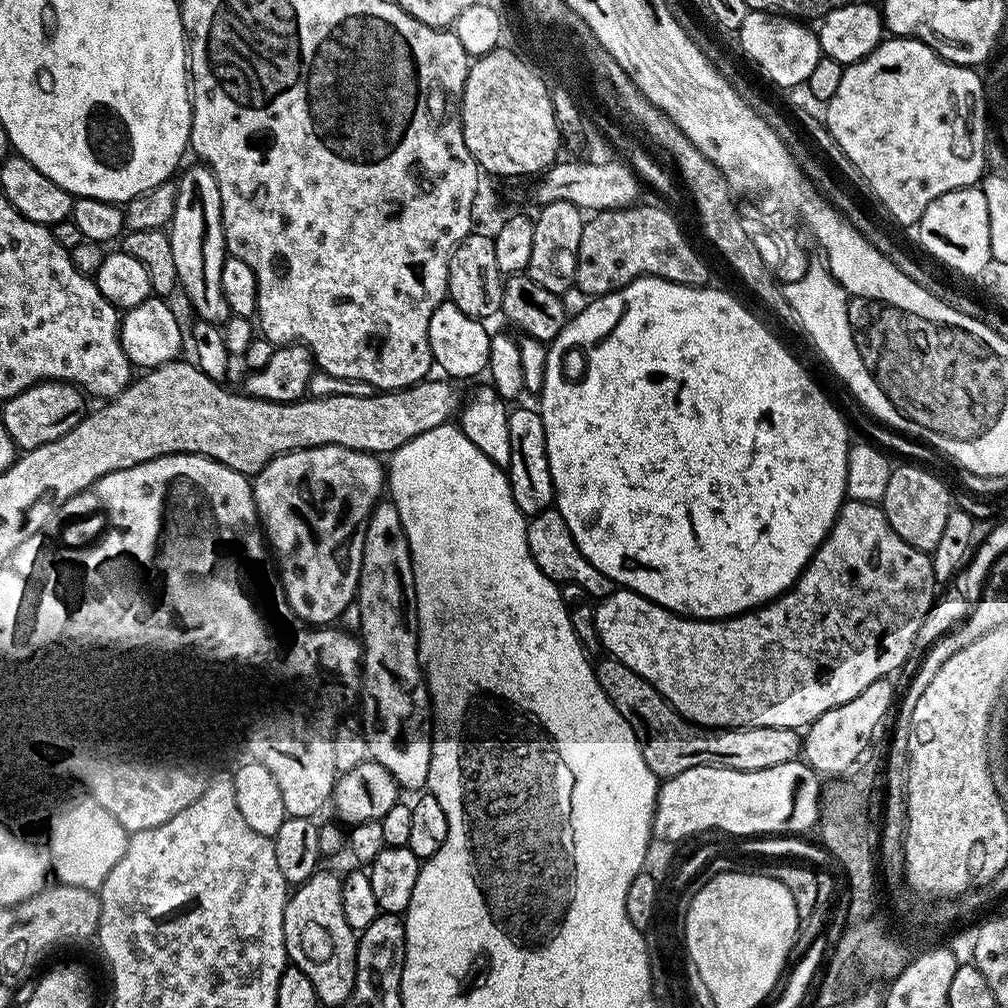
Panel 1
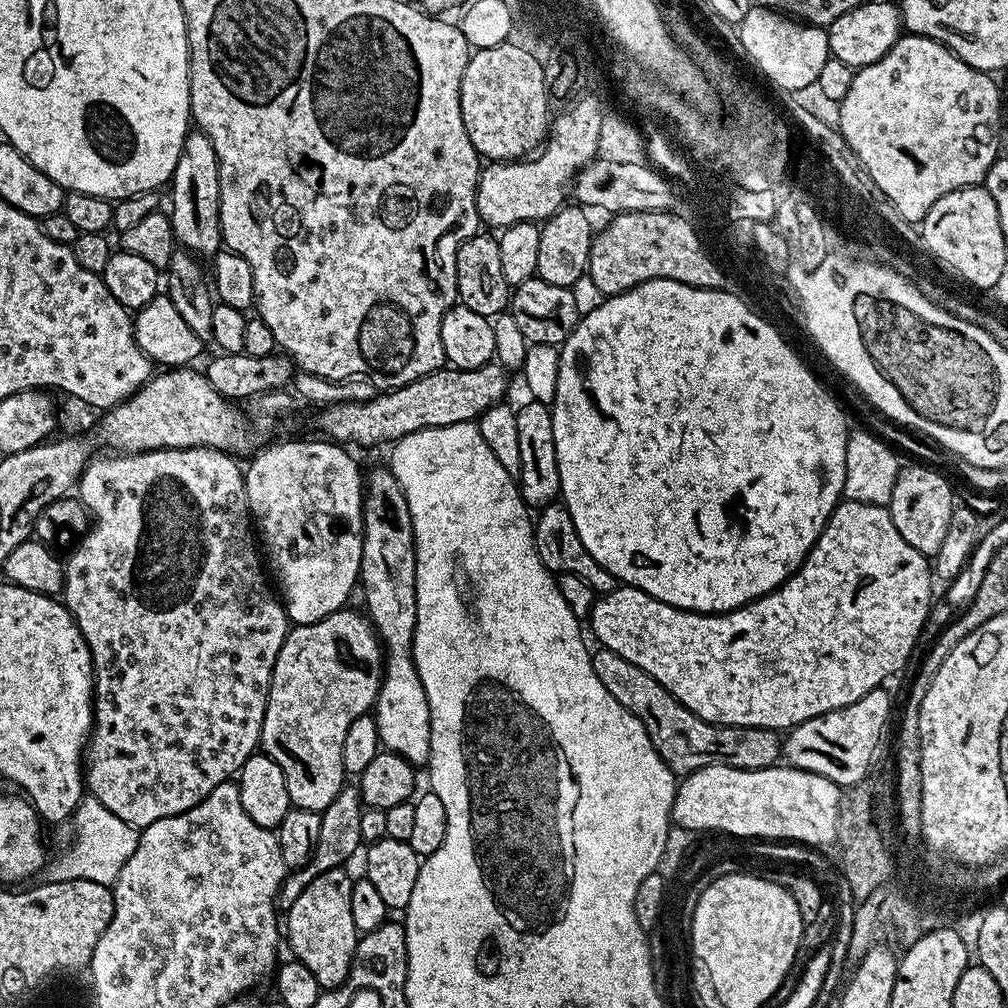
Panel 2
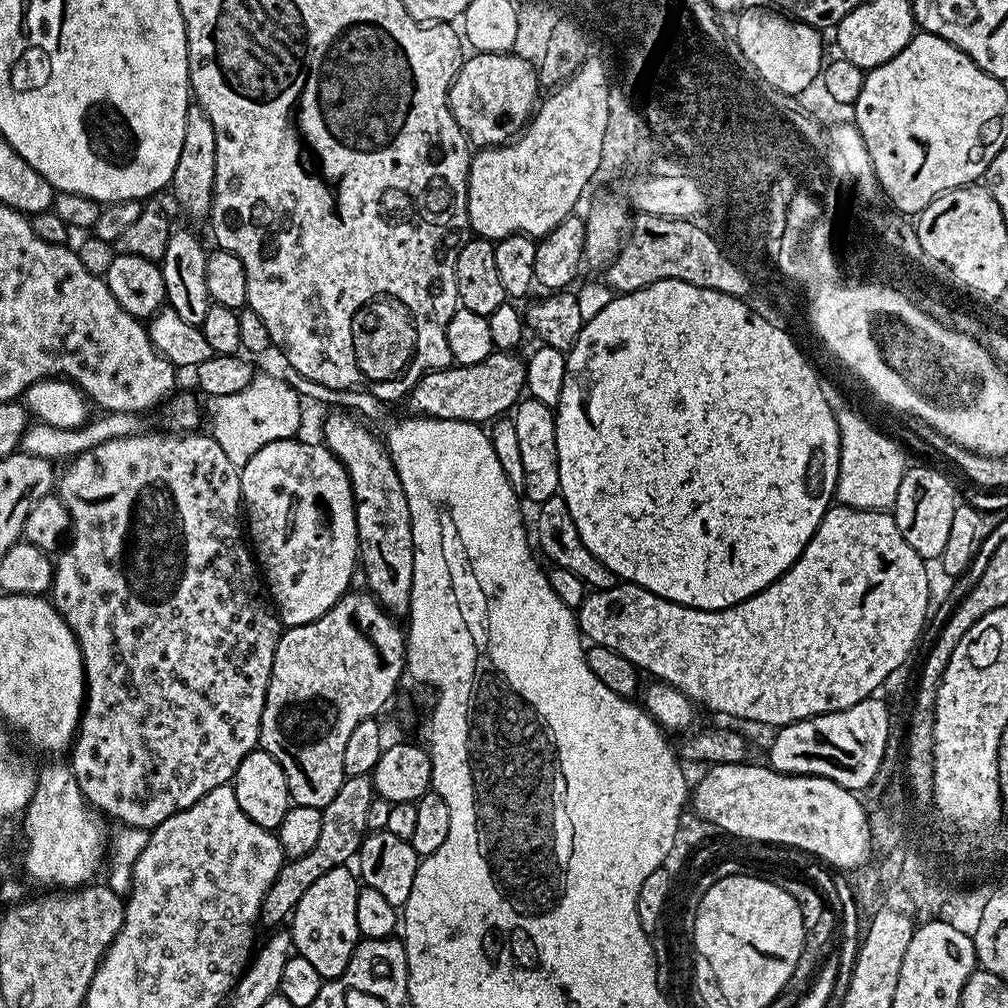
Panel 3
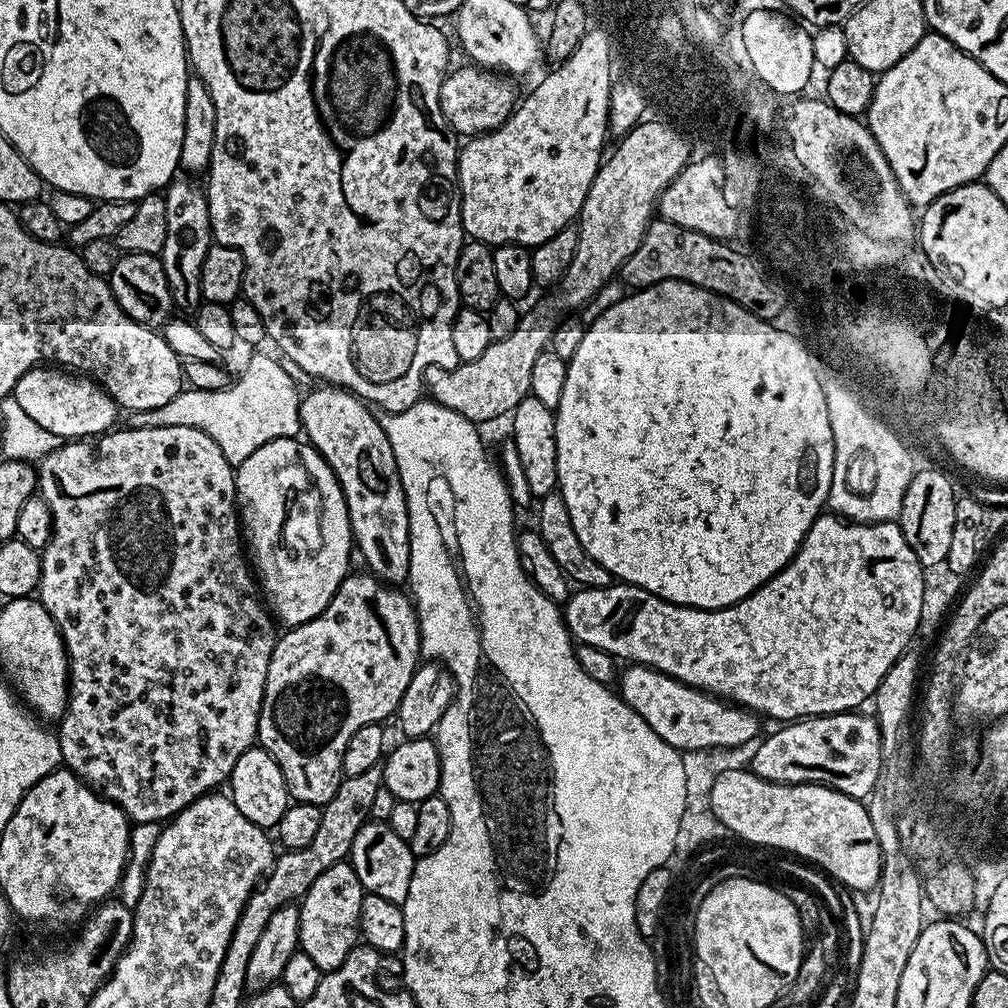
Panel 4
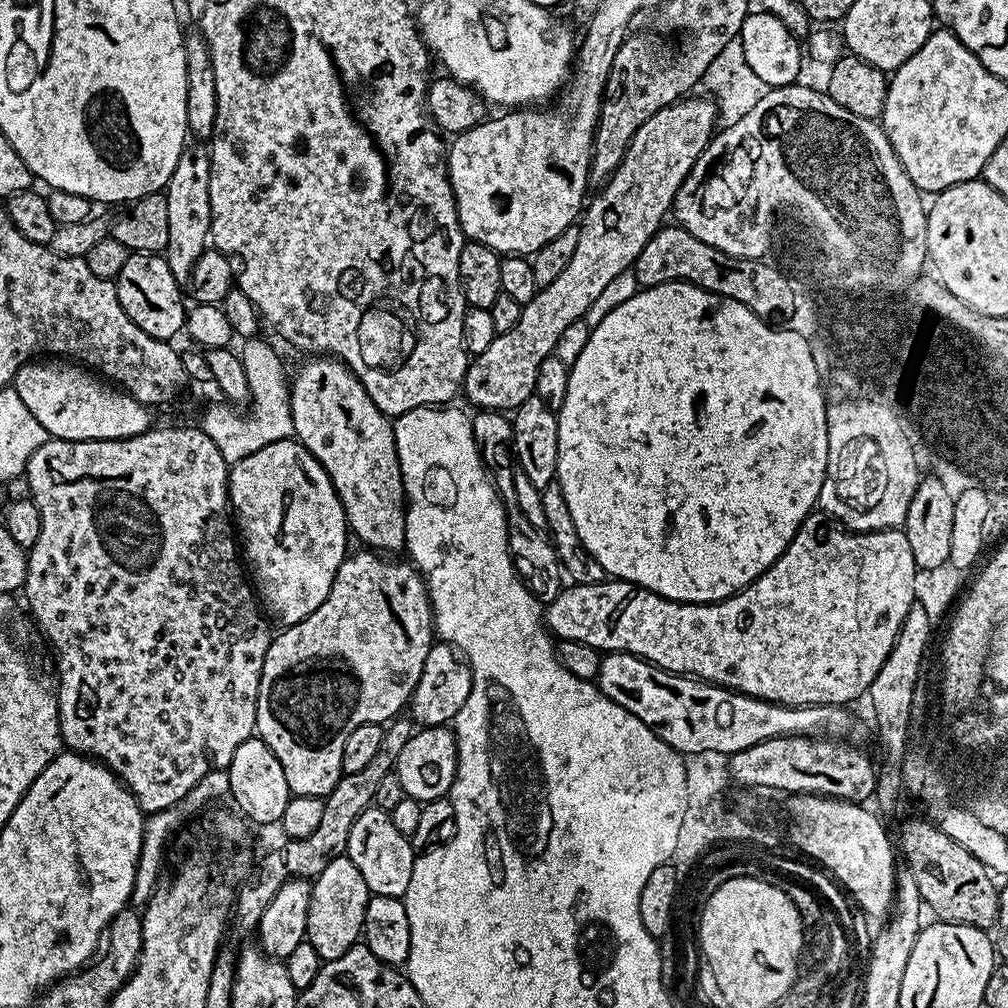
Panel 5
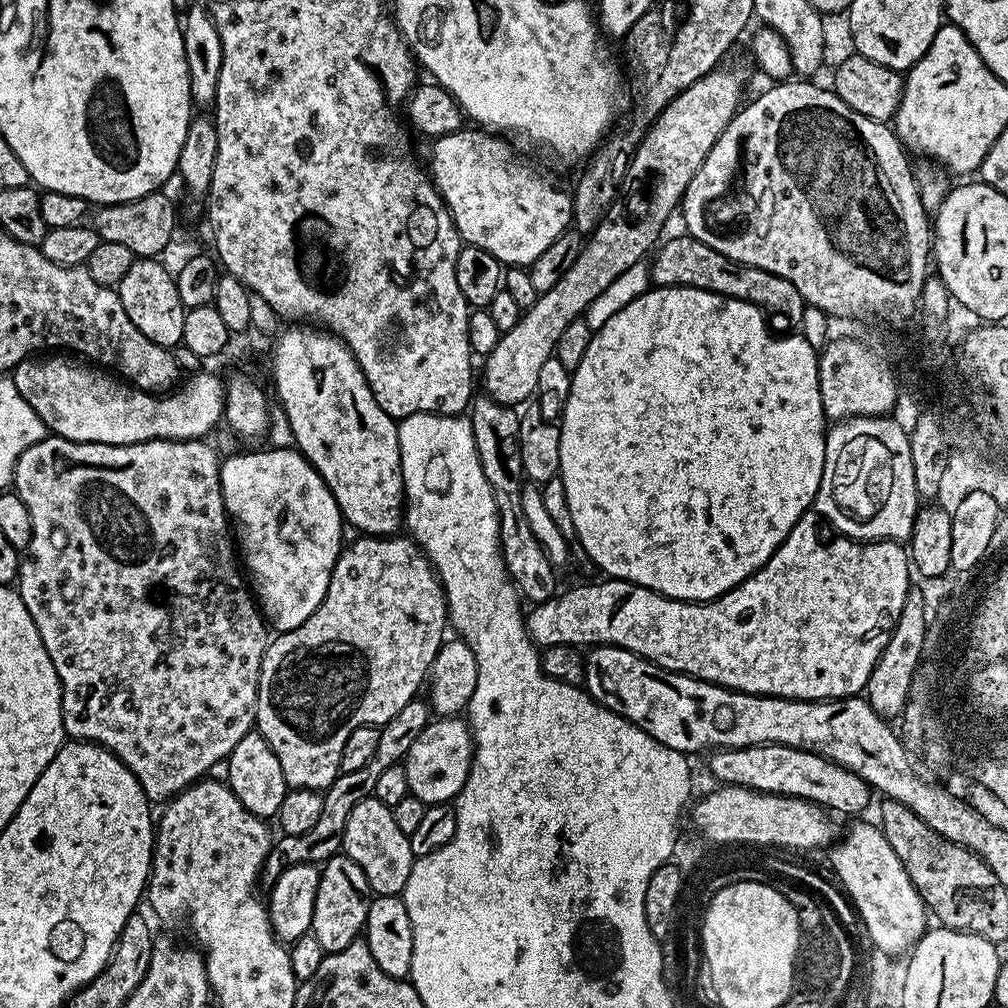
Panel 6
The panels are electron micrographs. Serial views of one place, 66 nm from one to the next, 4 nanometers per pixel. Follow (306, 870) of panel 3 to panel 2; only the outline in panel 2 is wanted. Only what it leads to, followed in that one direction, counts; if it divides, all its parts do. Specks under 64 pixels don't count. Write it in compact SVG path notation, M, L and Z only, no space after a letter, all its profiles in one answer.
M345 786L338 794L338 798L334 798L334 802L330 802L330 806L326 806L326 810L320 813L322 831L318 833L318 850L314 850L314 858L306 867L289 871L280 883L276 906L281 913L288 913L290 906L294 906L294 902L298 902L302 890L306 890L306 886L310 886L310 882L314 882L314 878L318 878L318 874L326 874L326 870L345 867L349 863L347 860L356 851L358 851L357 853L361 851L361 823L364 809L365 805L360 799L359 787Z

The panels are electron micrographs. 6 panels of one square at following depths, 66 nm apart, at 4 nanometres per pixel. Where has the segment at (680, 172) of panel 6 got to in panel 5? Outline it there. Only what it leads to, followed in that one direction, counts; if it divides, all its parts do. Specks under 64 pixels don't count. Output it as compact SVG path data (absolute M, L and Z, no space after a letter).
M690 96L676 101L670 107L664 107L635 131L618 170L614 170L607 184L587 201L579 217L578 247L574 249L574 258L570 258L570 266L566 266L566 270L562 270L562 275L554 278L550 286L539 289L536 297L529 304L521 307L520 317L514 330L497 334L494 342L490 342L490 346L486 346L486 350L482 350L482 354L475 356L469 363L464 375L462 396L473 404L473 409L508 414L518 406L522 406L522 402L526 402L526 398L530 398L535 393L538 366L542 366L547 356L555 353L556 343L558 337L562 335L562 330L566 330L570 322L584 319L591 303L602 294L606 286L617 278L618 274L629 271L635 265L637 256L646 246L646 242L663 225L664 216L667 212L669 215L675 205L682 182L685 181L694 162L701 156L702 150L715 133L717 103L708 96L694 97Z

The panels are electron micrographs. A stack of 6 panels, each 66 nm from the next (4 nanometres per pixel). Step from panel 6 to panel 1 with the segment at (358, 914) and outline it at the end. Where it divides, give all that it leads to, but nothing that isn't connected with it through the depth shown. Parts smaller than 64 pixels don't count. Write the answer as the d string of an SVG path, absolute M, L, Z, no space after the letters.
M317 870L305 884L299 885L289 895L288 905L284 911L284 933L286 934L286 950L289 961L306 978L310 978L316 987L316 993L321 1005L340 1004L352 995L352 987L356 981L356 941L357 933L352 930L350 923L346 922L346 914L343 913L342 904L342 880L332 872Z

